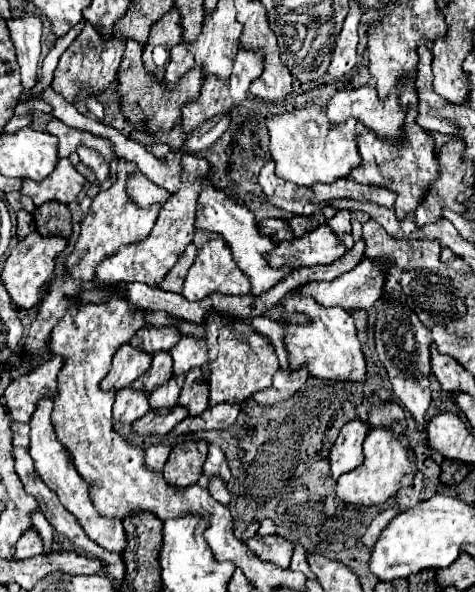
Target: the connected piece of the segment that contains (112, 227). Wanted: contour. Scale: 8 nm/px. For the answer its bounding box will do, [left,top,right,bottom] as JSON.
[64,166,158,282]

